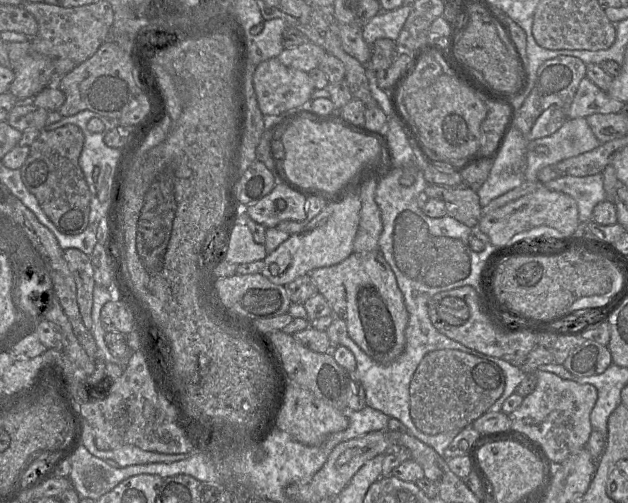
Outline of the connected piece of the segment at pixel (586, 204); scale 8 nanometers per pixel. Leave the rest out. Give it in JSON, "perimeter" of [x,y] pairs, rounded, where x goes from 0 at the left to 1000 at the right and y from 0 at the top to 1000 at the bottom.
{"perimeter":[[[959,344],[932,352],[898,350],[866,368],[871,376],[896,382],[917,400],[924,443],[938,443],[946,412],[967,396]]]}

